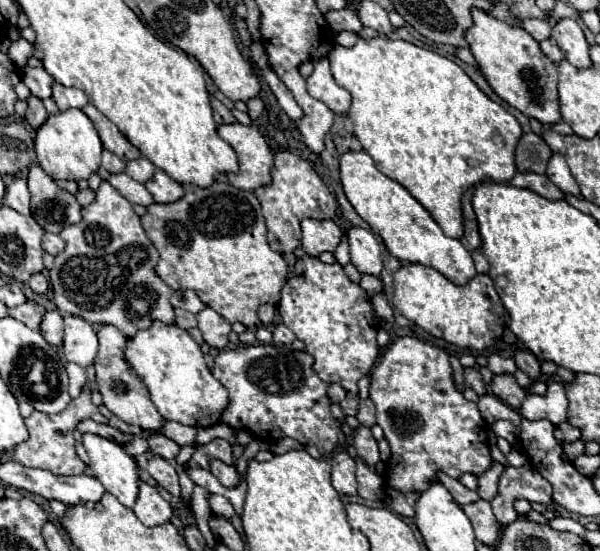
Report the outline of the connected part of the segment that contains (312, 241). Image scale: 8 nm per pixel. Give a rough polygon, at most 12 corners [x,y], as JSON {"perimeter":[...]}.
{"perimeter":[[303,220],[305,254],[333,252],[343,240],[333,220]]}

